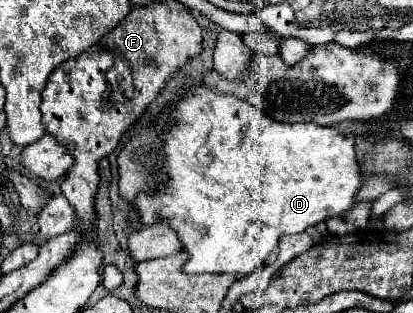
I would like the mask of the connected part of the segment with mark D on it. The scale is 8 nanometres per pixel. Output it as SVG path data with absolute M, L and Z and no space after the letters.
M187 79L185 81L187 89L181 93L181 99L177 107L173 107L173 117L177 119L177 125L171 127L159 127L159 133L165 141L165 173L169 175L169 181L165 189L147 195L139 193L137 197L137 211L139 211L139 223L141 225L153 225L157 221L169 219L171 227L179 233L179 239L183 243L183 249L191 255L185 263L187 273L237 273L237 275L251 275L255 273L269 257L269 253L277 247L277 241L281 235L289 233L303 233L309 227L315 227L317 223L323 223L331 217L339 217L345 211L353 209L357 203L357 193L363 185L363 171L355 159L355 137L353 135L343 135L335 127L319 127L315 123L275 123L273 119L267 119L261 111L253 109L249 103L243 103L243 99L237 99L233 95L217 95L211 89L203 87L197 81Z

